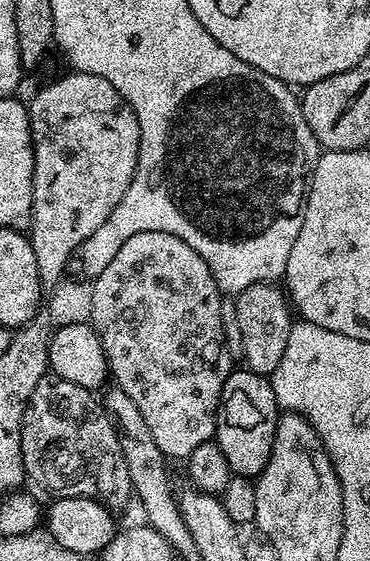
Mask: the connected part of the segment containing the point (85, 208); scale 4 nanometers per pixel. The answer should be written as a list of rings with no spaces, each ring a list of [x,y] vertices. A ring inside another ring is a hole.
[[[69,71],[66,77],[41,85],[27,102],[29,126],[33,136],[33,219],[27,230],[35,251],[39,279],[46,290],[52,290],[66,276],[69,260],[115,211],[137,170],[139,155],[139,123],[135,111],[99,75]]]

